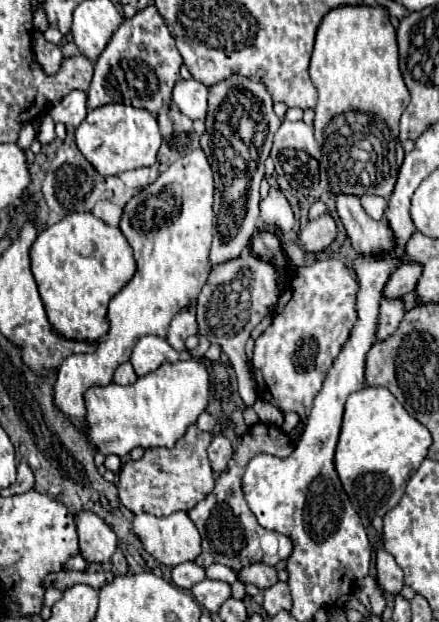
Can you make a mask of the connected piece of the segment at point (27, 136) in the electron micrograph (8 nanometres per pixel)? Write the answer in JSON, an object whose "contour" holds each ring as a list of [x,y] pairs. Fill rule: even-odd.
{"contour":[[[23,123],[21,131],[19,131],[17,145],[19,145],[21,149],[29,149],[29,145],[31,145],[33,139],[35,139],[35,129],[33,129],[33,125],[31,125],[31,123]]]}

